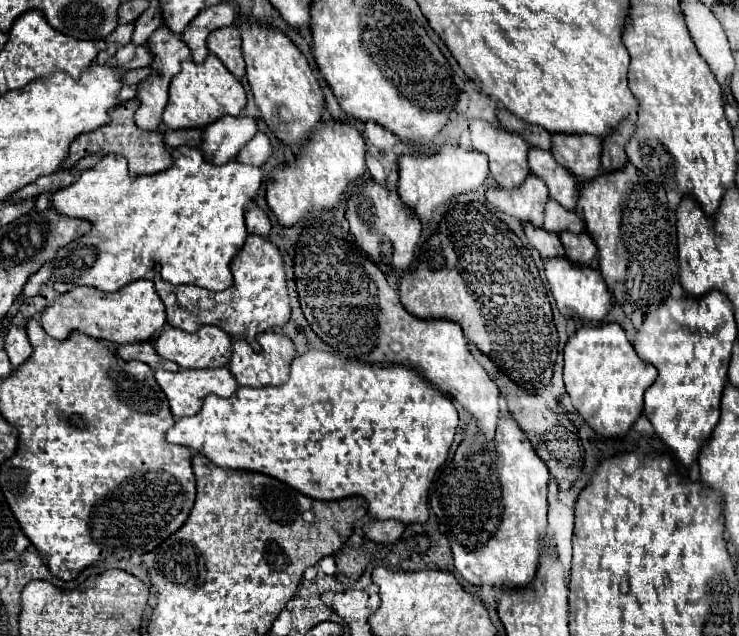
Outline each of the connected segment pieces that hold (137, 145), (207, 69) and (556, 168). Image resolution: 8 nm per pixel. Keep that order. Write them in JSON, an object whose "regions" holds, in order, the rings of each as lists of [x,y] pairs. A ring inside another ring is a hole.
{"regions":[[[[130,100],[130,102],[124,102],[116,108],[112,108],[112,116],[110,116],[110,124],[106,126],[100,126],[98,130],[92,130],[92,132],[86,132],[86,134],[80,134],[72,146],[70,146],[70,152],[68,156],[64,158],[62,162],[62,170],[68,170],[72,168],[80,158],[84,156],[92,156],[92,154],[120,154],[128,160],[128,172],[132,176],[144,176],[144,174],[154,174],[154,172],[162,172],[166,170],[170,164],[172,164],[172,158],[170,158],[170,148],[166,148],[166,144],[162,142],[162,130],[156,130],[156,132],[142,132],[136,124],[134,124],[134,112],[138,108],[138,100]]],[[[208,54],[208,58],[202,64],[194,64],[192,60],[182,62],[182,70],[170,82],[170,98],[168,98],[162,122],[168,128],[172,128],[172,130],[180,130],[180,128],[206,128],[208,124],[220,120],[222,116],[240,116],[244,106],[246,106],[246,90],[244,90],[244,86],[224,68],[224,64],[216,56]]],[[[530,148],[528,150],[528,164],[532,174],[542,178],[550,190],[550,198],[554,198],[564,208],[572,210],[576,206],[578,196],[578,182],[570,172],[564,172],[560,164],[556,164],[554,156],[550,152],[544,152],[542,148]]]]}

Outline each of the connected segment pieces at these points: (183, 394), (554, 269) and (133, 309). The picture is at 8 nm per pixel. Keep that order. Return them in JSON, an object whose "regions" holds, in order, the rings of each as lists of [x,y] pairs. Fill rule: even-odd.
{"regions":[[[[228,368],[214,370],[156,370],[156,382],[168,396],[174,418],[184,418],[198,414],[202,402],[208,394],[216,394],[228,398],[236,392],[238,384]]],[[[554,258],[546,262],[546,278],[550,282],[550,290],[556,300],[556,306],[560,314],[566,318],[584,318],[584,320],[600,322],[612,306],[612,298],[606,288],[606,282],[600,276],[600,272],[594,270],[592,266],[572,264],[568,258]]],[[[136,280],[112,294],[88,286],[78,286],[58,296],[56,302],[40,314],[40,322],[46,334],[58,340],[68,340],[68,336],[78,330],[88,336],[104,338],[116,344],[132,344],[132,342],[150,342],[154,334],[160,336],[160,330],[166,324],[166,312],[160,296],[154,290],[154,282]]]]}

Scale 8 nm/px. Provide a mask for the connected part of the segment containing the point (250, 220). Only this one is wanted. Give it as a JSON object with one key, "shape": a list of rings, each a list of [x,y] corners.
{"shape":[[[252,206],[246,210],[246,228],[250,234],[258,234],[258,236],[268,236],[270,232],[270,220],[266,216],[264,210],[260,210],[258,206]]]}

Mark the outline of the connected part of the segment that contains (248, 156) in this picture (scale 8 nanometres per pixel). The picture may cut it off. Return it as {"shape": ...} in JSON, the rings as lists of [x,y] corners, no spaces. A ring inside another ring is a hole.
{"shape":[[[256,132],[252,140],[242,146],[242,150],[236,154],[236,160],[242,164],[252,164],[252,166],[262,166],[270,158],[270,140],[264,132]]]}

